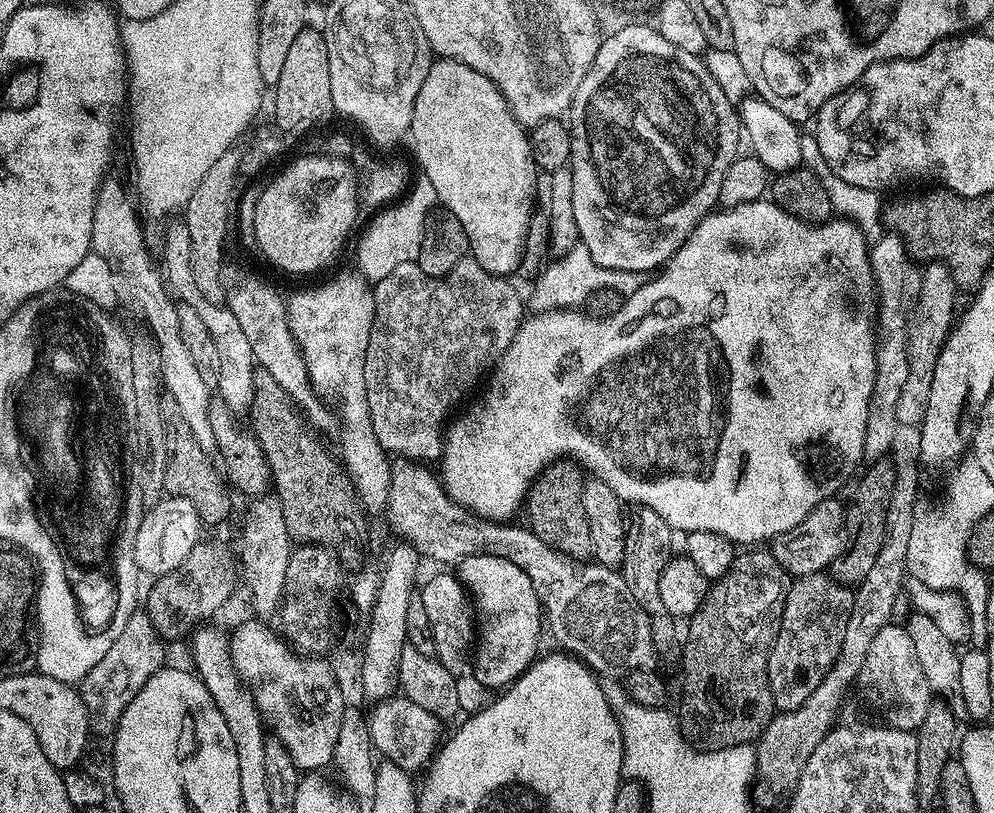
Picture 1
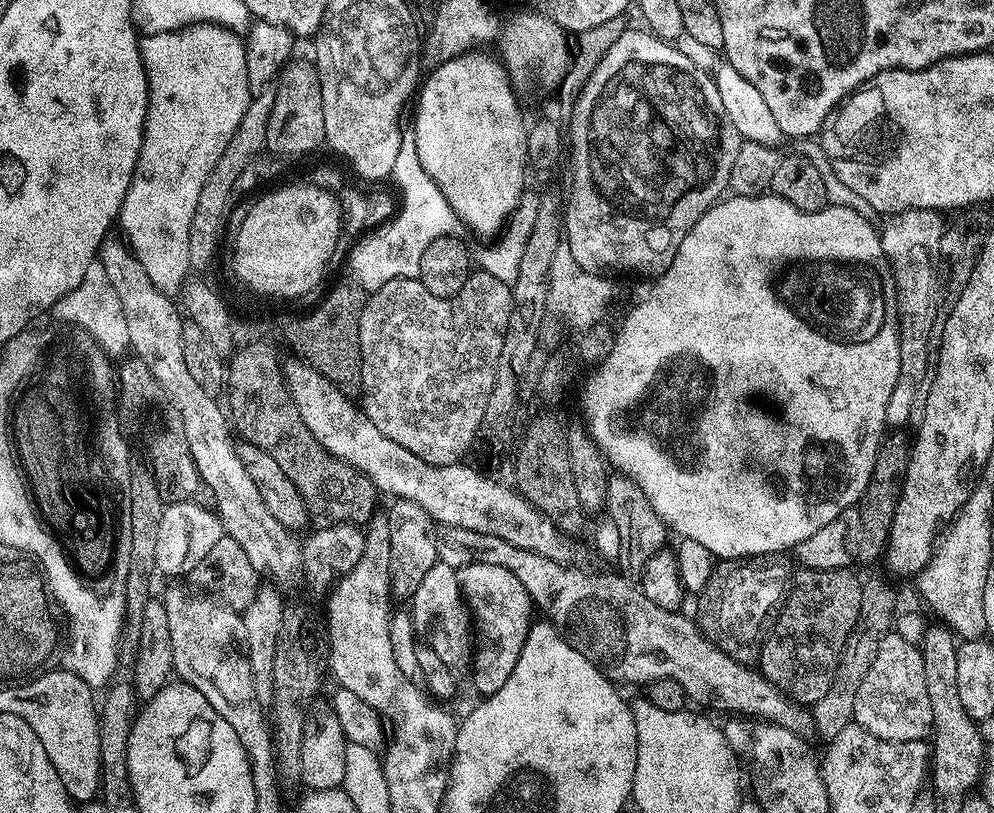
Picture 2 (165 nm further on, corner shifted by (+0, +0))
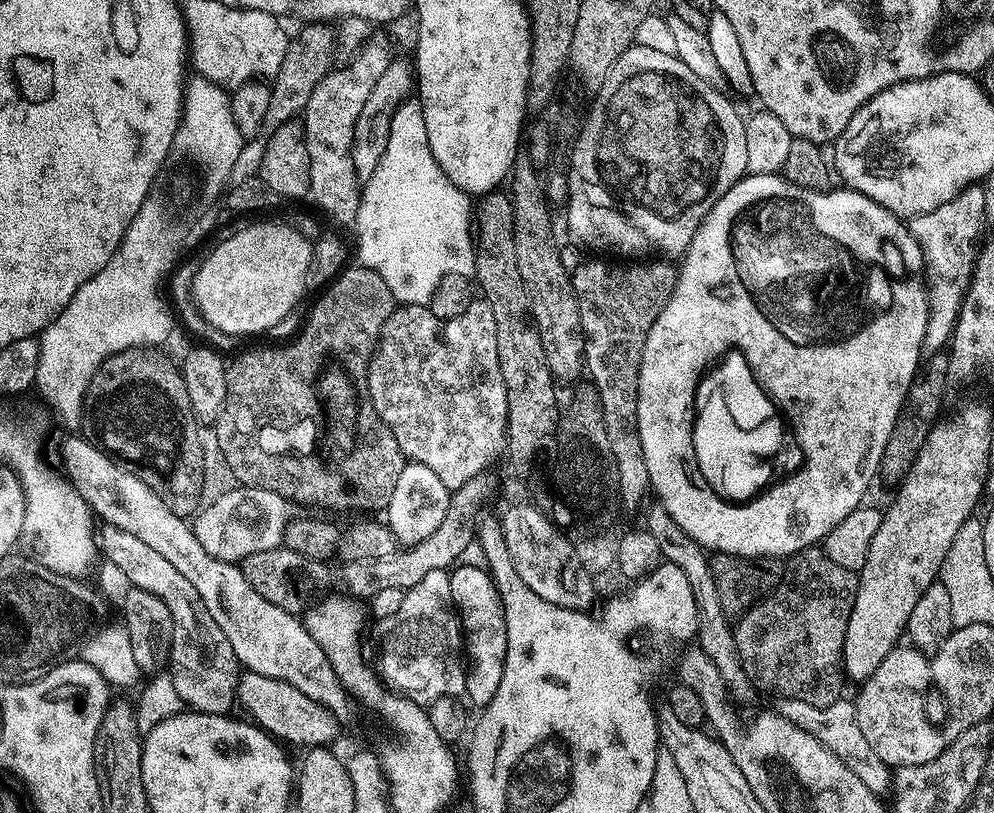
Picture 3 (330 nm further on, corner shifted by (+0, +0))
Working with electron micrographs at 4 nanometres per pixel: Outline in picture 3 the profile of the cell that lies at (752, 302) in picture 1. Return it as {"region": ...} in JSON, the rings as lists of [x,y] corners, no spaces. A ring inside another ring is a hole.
{"region":[[[748,174],[743,180],[730,186],[730,190],[726,190],[726,194],[718,198],[710,214],[706,214],[706,218],[698,226],[688,251],[682,257],[684,265],[679,265],[674,294],[666,302],[662,314],[658,314],[658,318],[650,326],[638,374],[638,434],[642,438],[642,454],[646,458],[646,470],[650,474],[651,491],[660,499],[657,500],[659,507],[663,508],[666,514],[670,514],[670,518],[674,518],[674,522],[678,522],[678,526],[682,526],[682,530],[686,530],[686,534],[690,534],[690,538],[694,538],[694,542],[698,542],[701,548],[709,553],[745,558],[788,558],[803,548],[819,545],[824,537],[830,534],[830,530],[834,530],[834,526],[838,526],[838,522],[842,522],[842,518],[850,514],[850,510],[865,503],[864,495],[867,494],[872,479],[875,481],[880,471],[882,450],[886,450],[890,430],[894,430],[894,422],[902,410],[904,399],[910,390],[910,382],[922,363],[928,308],[924,286],[924,260],[921,258],[920,247],[912,237],[907,223],[890,210],[878,206],[878,202],[866,198],[861,192],[832,191],[811,192],[802,186],[794,186],[780,174]],[[729,350],[745,353],[746,363],[752,367],[756,379],[769,393],[774,394],[777,401],[782,402],[783,415],[787,423],[788,420],[792,423],[792,432],[804,451],[804,465],[793,476],[773,483],[759,496],[754,496],[747,502],[729,502],[719,496],[708,485],[706,478],[702,478],[700,458],[696,454],[696,392],[709,369]]]}

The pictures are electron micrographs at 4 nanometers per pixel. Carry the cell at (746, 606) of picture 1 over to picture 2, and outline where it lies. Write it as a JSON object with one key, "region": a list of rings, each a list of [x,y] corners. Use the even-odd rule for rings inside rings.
{"region":[[[769,554],[738,560],[720,560],[712,569],[710,582],[706,582],[704,589],[698,593],[697,600],[700,601],[696,604],[695,615],[698,617],[700,631],[708,639],[717,641],[723,652],[739,663],[751,665],[759,661],[764,637],[776,623],[776,617],[781,615],[784,598],[788,595],[790,587],[790,577],[794,571],[793,565],[788,565],[788,558],[784,554]]]}

